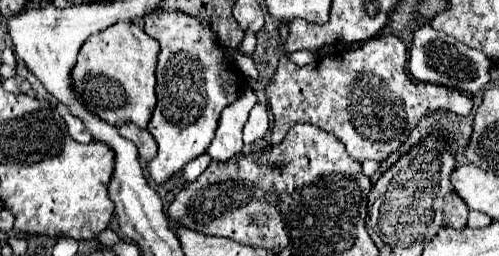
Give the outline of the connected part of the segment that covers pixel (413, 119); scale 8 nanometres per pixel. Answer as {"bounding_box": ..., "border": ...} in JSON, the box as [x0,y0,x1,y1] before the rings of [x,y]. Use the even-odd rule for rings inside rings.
{"bounding_box":[265,34,473,160],"border":[[[387,34],[387,36],[375,36],[363,42],[357,48],[349,48],[343,54],[337,56],[323,56],[317,62],[309,66],[295,66],[287,54],[279,58],[279,66],[275,76],[265,86],[265,96],[269,100],[269,112],[273,114],[273,128],[269,144],[277,146],[285,138],[287,130],[297,122],[309,122],[325,132],[335,134],[345,142],[347,152],[363,160],[385,160],[389,154],[397,152],[401,144],[409,138],[417,122],[431,110],[451,110],[455,114],[467,116],[473,108],[473,100],[459,90],[437,86],[437,84],[421,84],[407,76],[405,72],[407,62],[407,46],[399,36]]]}

